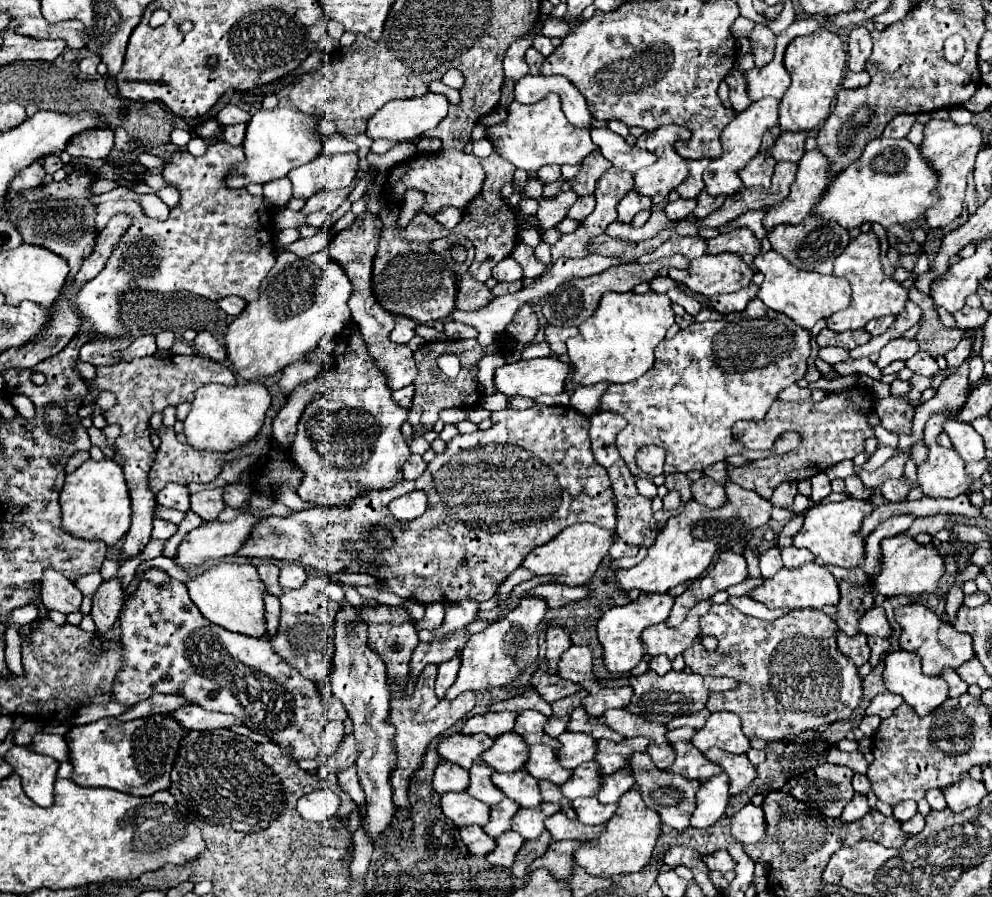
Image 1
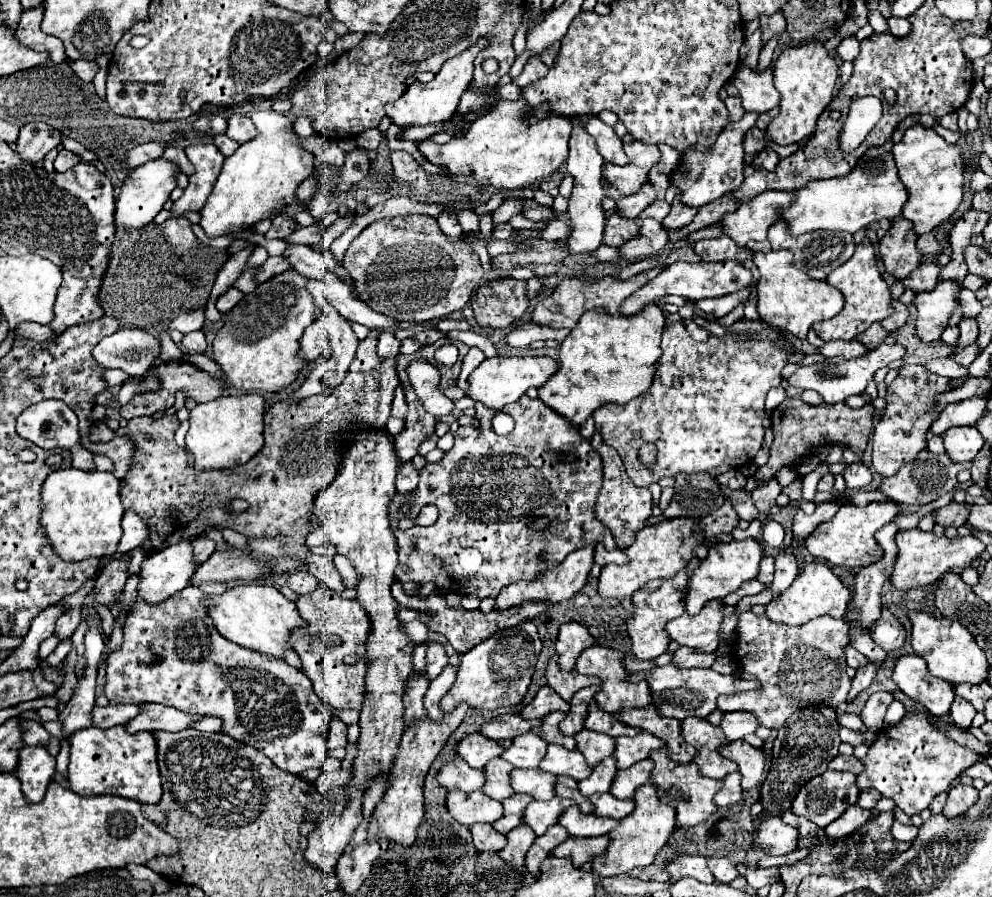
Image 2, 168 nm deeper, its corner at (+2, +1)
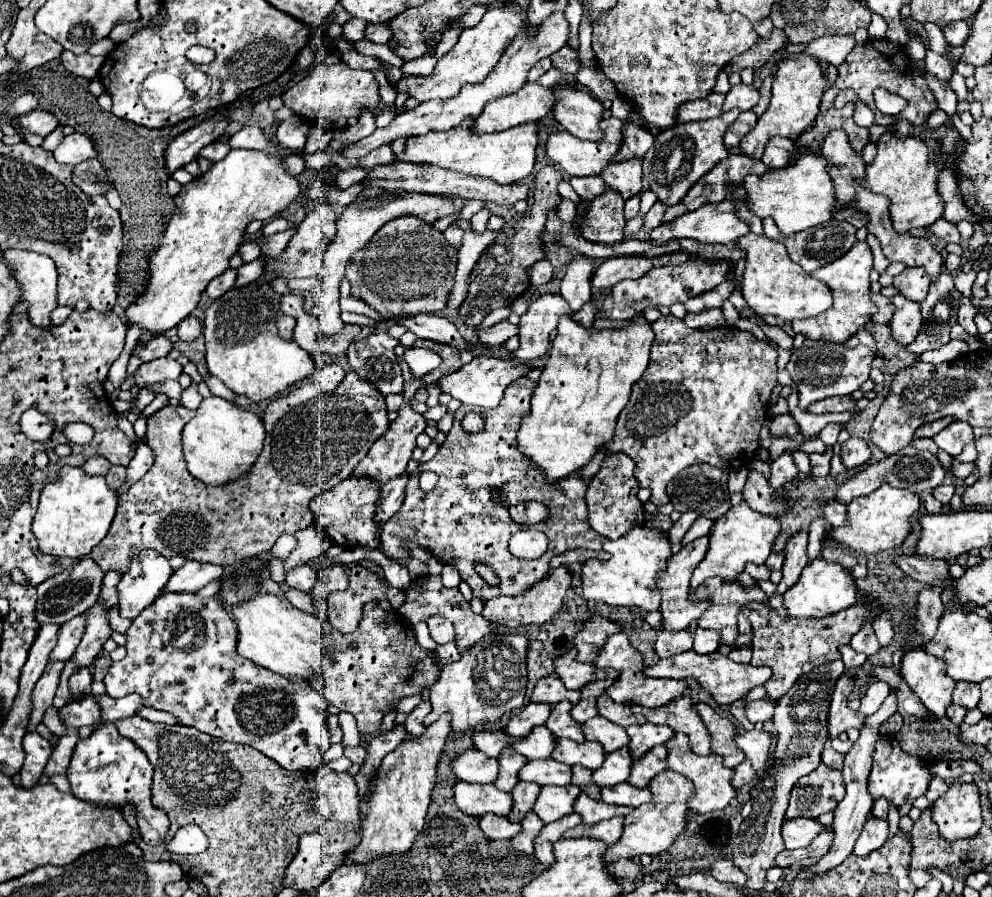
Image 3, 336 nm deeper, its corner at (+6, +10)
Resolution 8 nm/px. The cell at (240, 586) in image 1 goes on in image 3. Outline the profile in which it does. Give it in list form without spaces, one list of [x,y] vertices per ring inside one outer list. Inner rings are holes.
[[[257,594],[231,610],[239,630],[237,652],[253,664],[267,668],[285,678],[299,678],[311,682],[311,676],[321,674],[321,662],[329,656],[321,622],[291,606],[289,600],[281,600],[271,594]]]

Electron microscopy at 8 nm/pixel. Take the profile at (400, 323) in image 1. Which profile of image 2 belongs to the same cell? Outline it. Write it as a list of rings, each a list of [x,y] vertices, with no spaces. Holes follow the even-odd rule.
[[[383,331],[379,335],[377,355],[379,357],[397,357],[399,355],[399,347],[401,347],[401,341],[391,331]]]

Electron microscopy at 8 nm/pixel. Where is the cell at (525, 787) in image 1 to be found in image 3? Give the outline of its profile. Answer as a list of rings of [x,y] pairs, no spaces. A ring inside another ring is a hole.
[[[553,758],[547,760],[529,760],[521,772],[519,772],[521,780],[527,782],[535,782],[539,786],[551,784],[551,786],[567,786],[571,782],[571,766],[569,764],[561,764]]]

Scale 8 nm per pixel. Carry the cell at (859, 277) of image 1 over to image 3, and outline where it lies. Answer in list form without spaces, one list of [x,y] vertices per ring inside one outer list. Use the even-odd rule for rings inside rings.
[[[857,242],[849,250],[849,254],[837,258],[837,262],[831,262],[829,266],[823,266],[821,270],[815,270],[811,276],[825,282],[831,288],[833,306],[819,316],[791,322],[793,330],[801,332],[809,340],[827,340],[827,342],[837,342],[837,344],[843,344],[845,340],[849,340],[859,328],[863,328],[869,322],[871,314],[877,312],[877,306],[871,302],[871,292],[869,292],[871,268],[873,268],[873,254],[867,242]]]

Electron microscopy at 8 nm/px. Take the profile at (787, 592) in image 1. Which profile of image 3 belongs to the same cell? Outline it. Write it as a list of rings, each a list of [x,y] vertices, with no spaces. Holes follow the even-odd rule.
[[[815,558],[809,566],[805,566],[797,586],[789,588],[783,596],[789,616],[793,618],[825,618],[839,610],[845,610],[857,602],[857,586],[849,570],[841,564],[827,562],[823,558]]]

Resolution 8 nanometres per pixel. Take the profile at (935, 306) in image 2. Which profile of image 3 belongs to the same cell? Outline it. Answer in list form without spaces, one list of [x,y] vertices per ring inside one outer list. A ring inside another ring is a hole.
[[[903,294],[893,296],[891,302],[895,304],[895,314],[889,320],[891,336],[899,344],[907,346],[909,342],[915,340],[915,336],[921,328],[921,308],[917,302],[909,302],[907,298],[903,298]]]

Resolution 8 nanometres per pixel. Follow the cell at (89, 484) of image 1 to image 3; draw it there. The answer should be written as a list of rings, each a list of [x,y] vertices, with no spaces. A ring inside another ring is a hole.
[[[63,466],[59,480],[45,484],[39,498],[39,508],[31,526],[43,554],[83,558],[107,536],[117,510],[117,496],[107,486],[103,476],[87,476],[81,468]]]

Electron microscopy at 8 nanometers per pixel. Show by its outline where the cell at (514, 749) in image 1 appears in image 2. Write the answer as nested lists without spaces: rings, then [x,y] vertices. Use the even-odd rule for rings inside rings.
[[[523,733],[511,741],[511,747],[501,753],[501,759],[509,761],[513,767],[531,769],[537,767],[539,761],[545,757],[545,749],[547,743],[541,737],[533,733]]]

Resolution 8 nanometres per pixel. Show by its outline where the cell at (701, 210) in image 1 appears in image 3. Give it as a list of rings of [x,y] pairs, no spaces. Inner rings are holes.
[[[655,202],[653,206],[651,206],[651,210],[645,214],[645,218],[643,218],[643,228],[645,230],[653,230],[653,228],[657,228],[659,224],[661,224],[661,216],[663,216],[663,210],[665,210],[667,206],[663,204],[663,202]]]

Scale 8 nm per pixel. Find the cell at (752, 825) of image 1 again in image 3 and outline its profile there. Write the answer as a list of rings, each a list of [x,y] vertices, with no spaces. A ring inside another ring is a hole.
[[[809,818],[785,820],[783,822],[783,842],[785,842],[785,848],[789,848],[789,850],[805,848],[823,830],[827,830],[827,826],[819,824],[817,820],[809,820]]]

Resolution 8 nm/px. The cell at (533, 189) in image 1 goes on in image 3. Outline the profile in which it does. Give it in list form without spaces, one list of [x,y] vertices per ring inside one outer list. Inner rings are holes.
[[[487,208],[479,210],[477,214],[473,214],[473,216],[471,216],[471,220],[469,220],[469,228],[471,228],[475,234],[485,232],[485,226],[487,226],[489,216],[491,216],[491,214],[489,214],[489,210],[487,210]]]

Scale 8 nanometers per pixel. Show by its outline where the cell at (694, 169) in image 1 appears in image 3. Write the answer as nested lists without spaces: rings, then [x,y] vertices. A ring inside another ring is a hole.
[[[629,124],[625,130],[625,142],[621,144],[621,150],[617,154],[617,160],[629,160],[633,156],[643,158],[645,152],[653,146],[655,136],[649,134],[647,130],[643,130],[637,124]]]

